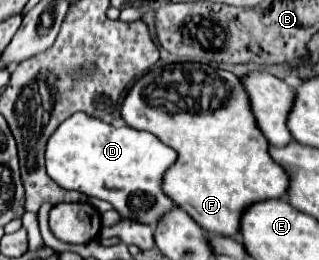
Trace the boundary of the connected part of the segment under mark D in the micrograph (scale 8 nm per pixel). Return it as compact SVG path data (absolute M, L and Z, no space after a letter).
M73 113L65 119L47 143L47 175L63 189L75 189L109 201L123 219L155 225L169 211L177 209L175 201L161 189L165 171L177 161L177 151L153 133L133 127L113 127L85 113Z

